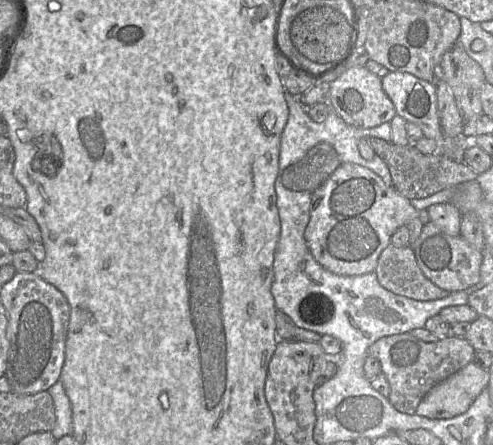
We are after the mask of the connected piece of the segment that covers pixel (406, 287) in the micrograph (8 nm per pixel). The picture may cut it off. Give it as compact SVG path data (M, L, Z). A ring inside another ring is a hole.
M390 243L381 252L374 272L380 285L397 295L429 301L449 294L423 274L410 245L396 247Z

